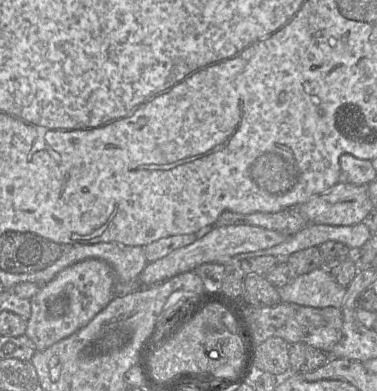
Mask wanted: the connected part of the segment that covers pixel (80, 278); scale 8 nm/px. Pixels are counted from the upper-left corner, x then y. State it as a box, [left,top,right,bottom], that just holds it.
[25,259,115,351]

